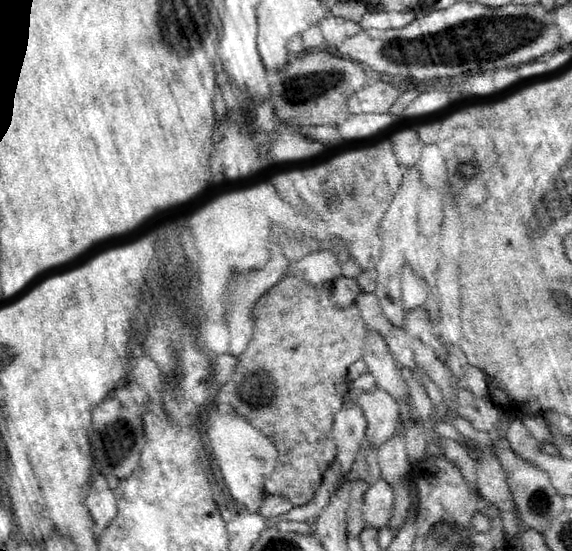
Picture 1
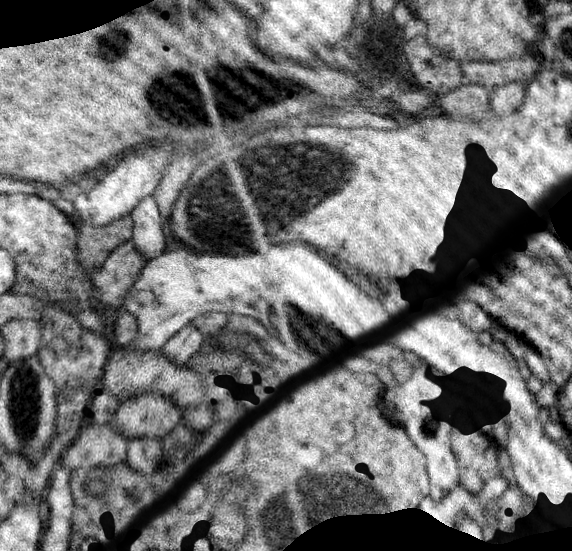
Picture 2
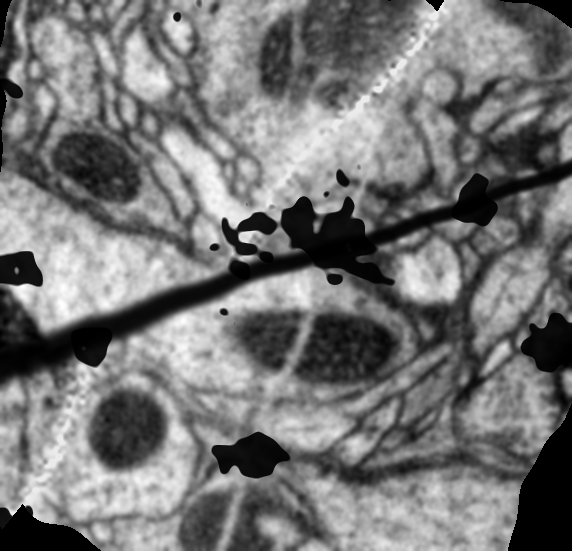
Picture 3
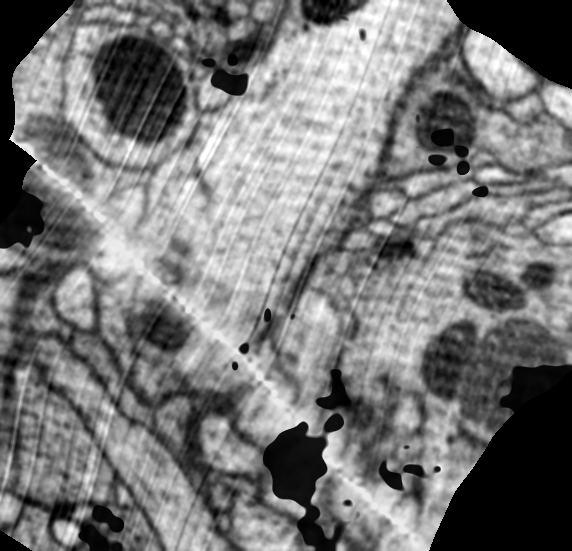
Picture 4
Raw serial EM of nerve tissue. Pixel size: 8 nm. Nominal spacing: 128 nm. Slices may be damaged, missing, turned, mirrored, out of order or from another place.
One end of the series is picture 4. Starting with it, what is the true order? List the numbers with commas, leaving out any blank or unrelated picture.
4, 3, 2, 1

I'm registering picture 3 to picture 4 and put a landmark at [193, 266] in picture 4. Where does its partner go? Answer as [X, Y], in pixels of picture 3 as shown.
[305, 321]

